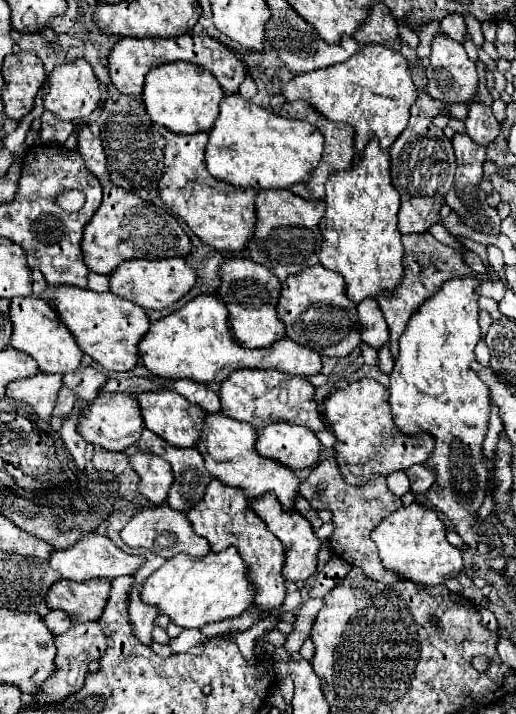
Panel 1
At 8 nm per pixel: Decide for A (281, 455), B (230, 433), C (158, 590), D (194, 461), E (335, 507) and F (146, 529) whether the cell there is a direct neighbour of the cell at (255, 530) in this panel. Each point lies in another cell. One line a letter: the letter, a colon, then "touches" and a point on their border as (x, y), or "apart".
A: apart
B: touches (233, 486)
C: touches (245, 567)
D: touches (202, 496)
E: apart
F: touches (198, 534)

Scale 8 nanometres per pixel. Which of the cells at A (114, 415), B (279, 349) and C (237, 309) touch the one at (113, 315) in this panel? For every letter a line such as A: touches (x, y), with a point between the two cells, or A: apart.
A: apart
B: touches (140, 341)
C: apart

